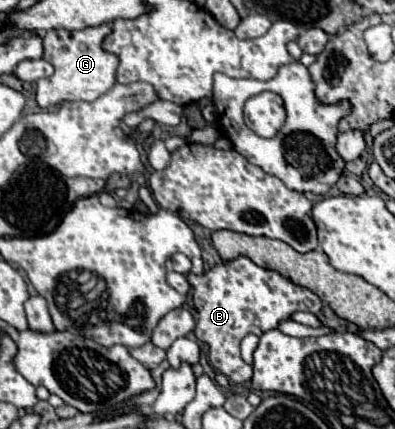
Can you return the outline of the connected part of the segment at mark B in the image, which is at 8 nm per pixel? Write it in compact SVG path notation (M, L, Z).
M246 257L224 261L208 269L204 275L188 275L188 281L194 287L192 299L198 311L194 333L210 347L208 359L212 367L234 383L246 383L252 379L252 367L240 357L240 341L248 333L262 335L270 329L278 329L278 325L290 319L296 311L318 313L322 307L320 297L310 289L294 285L280 273L258 267Z

